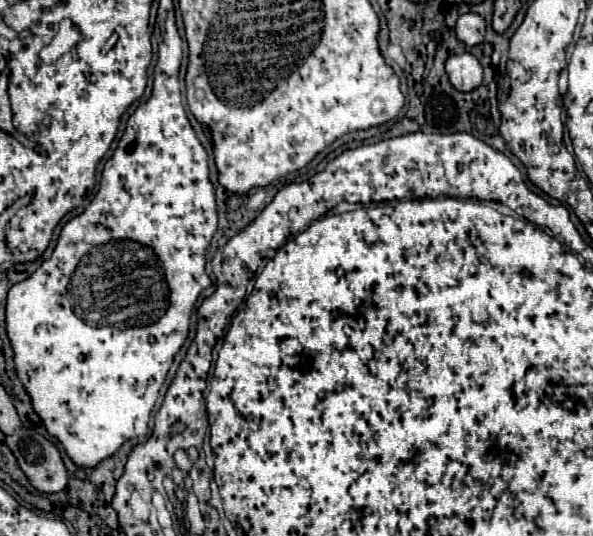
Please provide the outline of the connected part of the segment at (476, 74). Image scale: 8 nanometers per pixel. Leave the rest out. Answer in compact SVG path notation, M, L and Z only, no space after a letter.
M454 54L446 60L446 72L452 86L460 92L470 92L482 84L482 66L472 54Z

